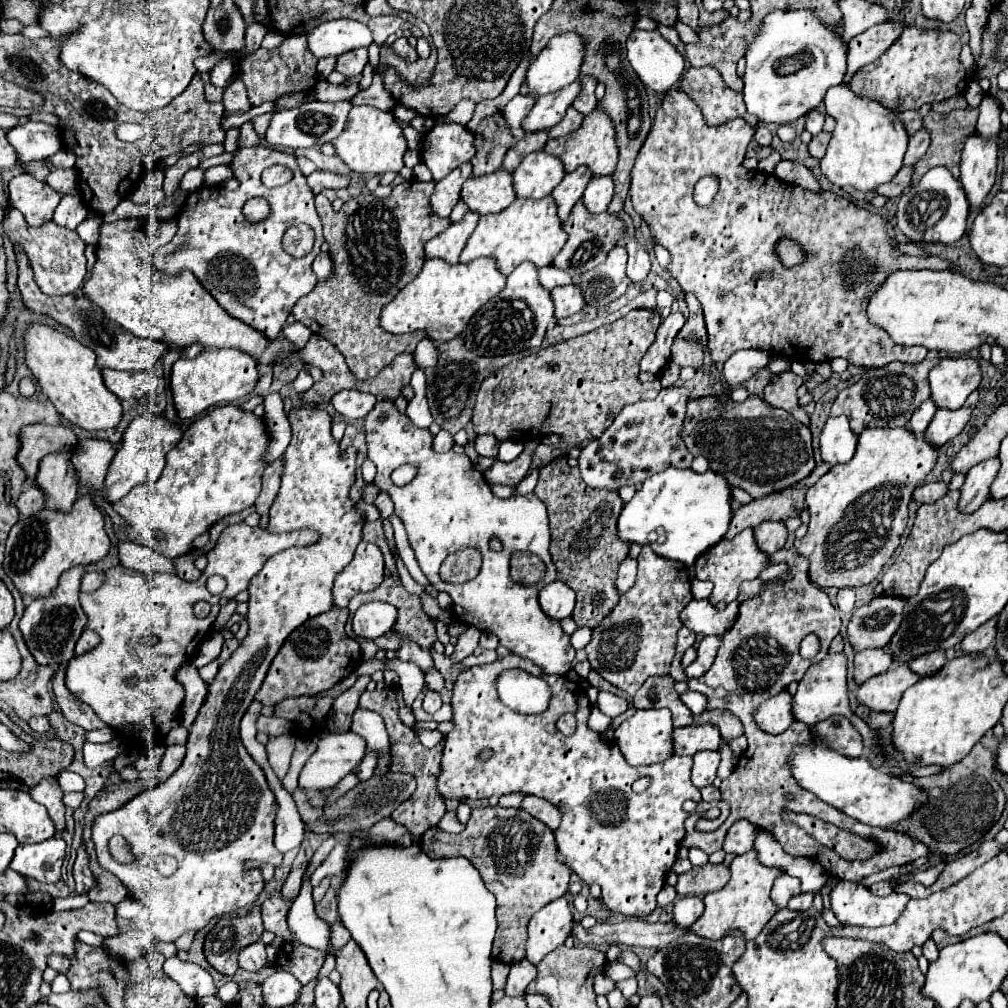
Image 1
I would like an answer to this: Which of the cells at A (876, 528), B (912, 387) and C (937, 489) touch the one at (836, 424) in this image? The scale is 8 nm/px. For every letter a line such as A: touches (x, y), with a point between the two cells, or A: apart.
A: touches (852, 456)
B: touches (848, 421)
C: apart

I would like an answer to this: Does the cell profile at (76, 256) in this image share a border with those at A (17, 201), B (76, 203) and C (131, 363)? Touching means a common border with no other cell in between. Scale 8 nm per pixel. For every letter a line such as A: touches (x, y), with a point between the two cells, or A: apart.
A: touches (27, 221)
B: touches (63, 226)
C: touches (35, 279)

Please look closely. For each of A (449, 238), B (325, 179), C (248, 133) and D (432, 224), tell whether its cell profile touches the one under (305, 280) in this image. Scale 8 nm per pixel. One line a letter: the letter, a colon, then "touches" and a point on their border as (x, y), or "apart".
A: apart
B: touches (309, 186)
C: touches (251, 146)
D: touches (319, 218)

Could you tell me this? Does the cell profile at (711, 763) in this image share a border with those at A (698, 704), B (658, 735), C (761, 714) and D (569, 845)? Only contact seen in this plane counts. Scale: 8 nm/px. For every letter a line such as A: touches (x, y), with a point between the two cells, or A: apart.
A: apart
B: apart
C: apart
D: touches (690, 775)

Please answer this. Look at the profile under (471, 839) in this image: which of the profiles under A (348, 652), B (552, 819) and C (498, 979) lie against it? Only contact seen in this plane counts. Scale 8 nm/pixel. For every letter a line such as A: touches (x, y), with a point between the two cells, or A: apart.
A: apart
B: touches (538, 818)
C: touches (501, 962)

